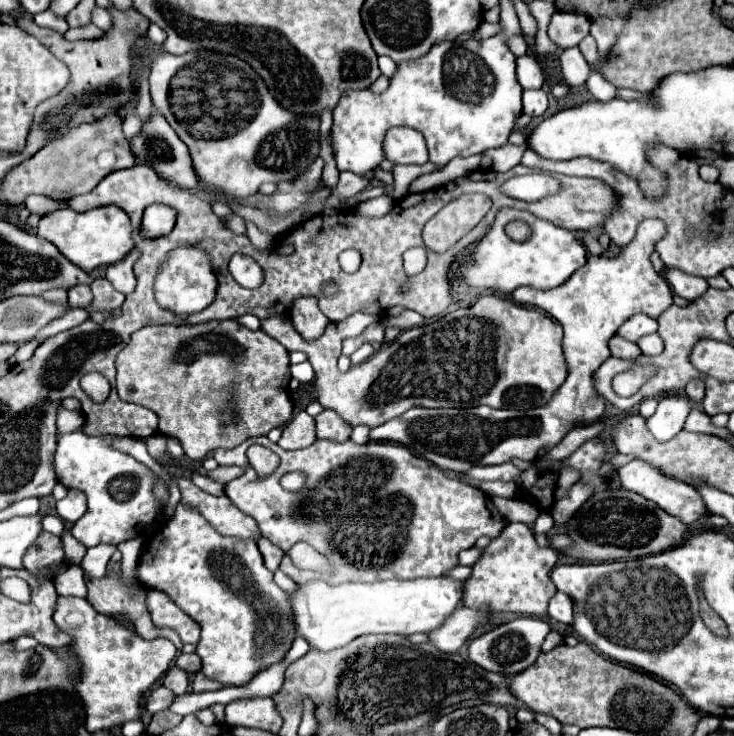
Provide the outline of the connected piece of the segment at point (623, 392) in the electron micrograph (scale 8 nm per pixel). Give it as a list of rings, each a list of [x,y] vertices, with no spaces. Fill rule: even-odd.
[[[638,366],[637,370],[629,370],[617,374],[613,381],[613,390],[621,396],[631,396],[656,372],[655,366]]]

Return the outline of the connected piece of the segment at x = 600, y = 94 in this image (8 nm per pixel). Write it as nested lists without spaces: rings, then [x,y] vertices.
[[[596,70],[586,80],[586,90],[598,100],[612,100],[612,98],[616,98],[616,86],[612,86],[608,80],[604,80],[604,76],[600,72],[596,72]]]

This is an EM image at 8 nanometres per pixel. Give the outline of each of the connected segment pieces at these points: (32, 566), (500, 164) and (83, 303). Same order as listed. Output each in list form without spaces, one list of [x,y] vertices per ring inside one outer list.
[[[42,532],[42,536],[38,536],[36,544],[24,556],[24,568],[36,578],[46,578],[44,570],[62,562],[66,562],[62,540],[50,532]]]
[[[504,144],[502,148],[494,148],[494,150],[486,150],[484,156],[492,158],[492,170],[496,172],[506,172],[514,166],[520,164],[522,154],[528,146],[516,146],[516,144]]]
[[[78,286],[78,288],[70,288],[68,292],[68,300],[72,308],[88,308],[92,304],[92,290],[90,286]]]

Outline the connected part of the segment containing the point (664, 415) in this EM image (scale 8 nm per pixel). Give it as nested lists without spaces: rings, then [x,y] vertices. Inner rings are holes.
[[[666,396],[660,400],[654,416],[646,420],[646,428],[658,442],[668,442],[682,430],[690,410],[692,410],[692,402],[688,398]]]

